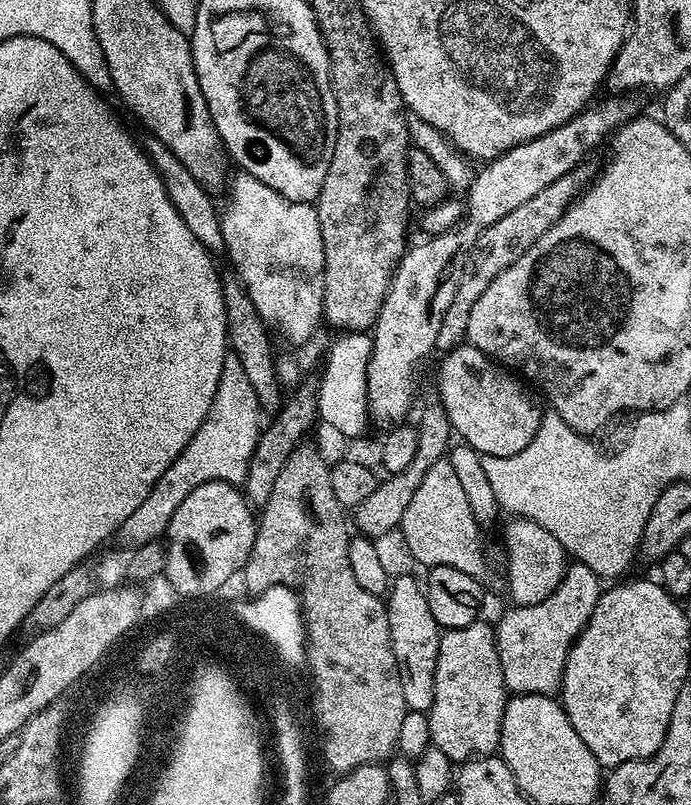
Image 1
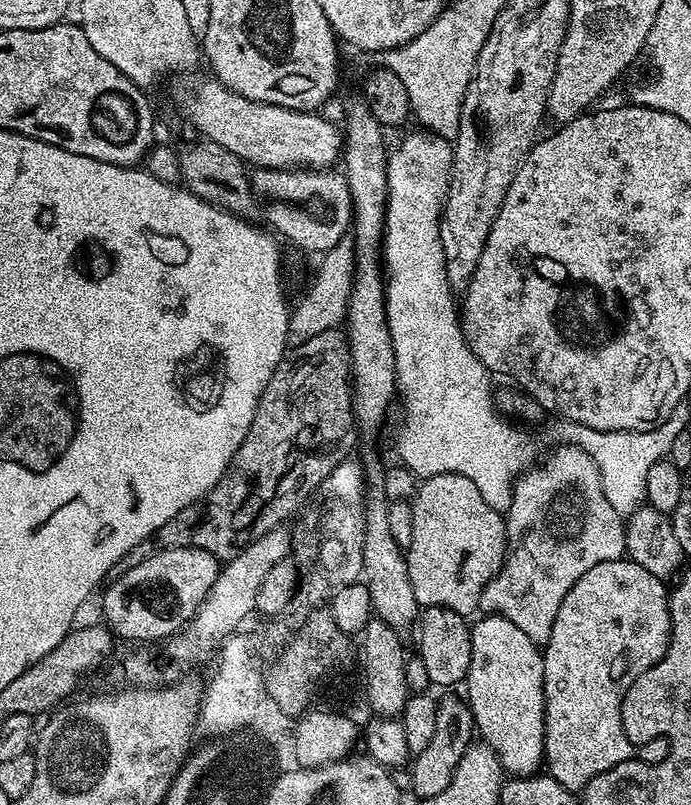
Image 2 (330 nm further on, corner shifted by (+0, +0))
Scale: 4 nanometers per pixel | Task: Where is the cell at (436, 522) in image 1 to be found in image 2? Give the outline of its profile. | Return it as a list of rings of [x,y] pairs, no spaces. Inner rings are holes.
[[[438,474],[437,476],[427,477],[417,487],[410,503],[412,517],[414,518],[414,535],[410,537],[410,546],[406,549],[406,559],[408,573],[410,574],[410,586],[414,588],[414,598],[424,608],[442,606],[446,610],[454,610],[458,615],[465,618],[471,617],[471,612],[480,608],[482,590],[500,573],[500,567],[504,564],[504,558],[508,550],[508,530],[505,517],[498,510],[494,510],[494,506],[490,506],[486,502],[486,498],[482,498],[478,486],[474,486],[474,482],[470,482],[470,478],[466,478],[462,474]]]

